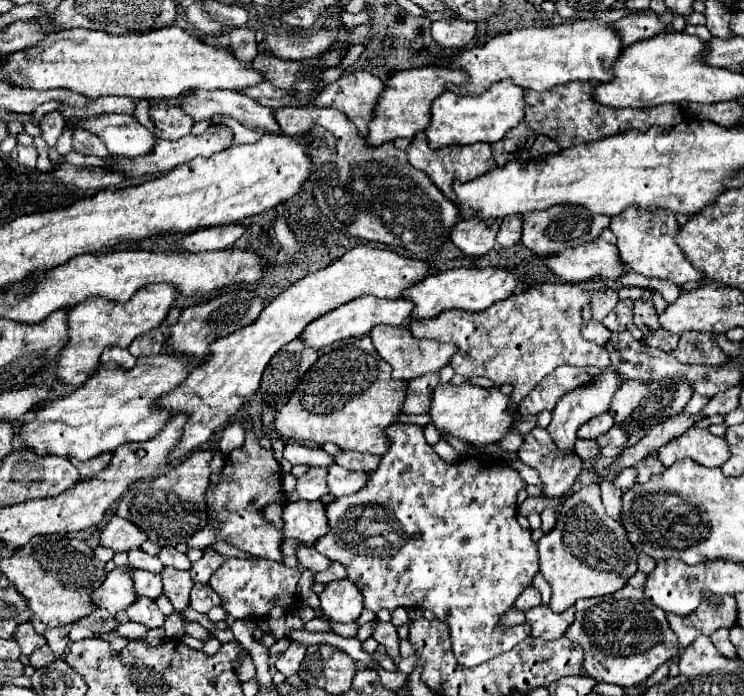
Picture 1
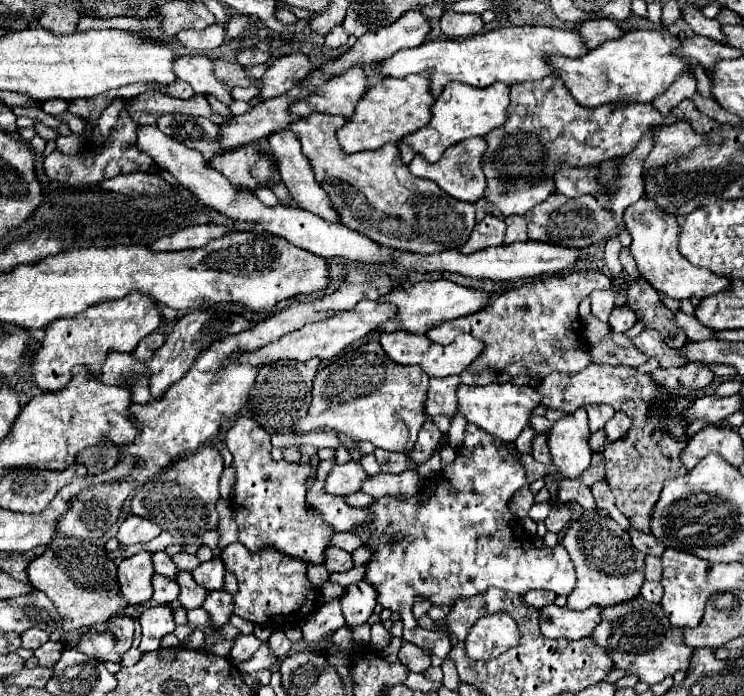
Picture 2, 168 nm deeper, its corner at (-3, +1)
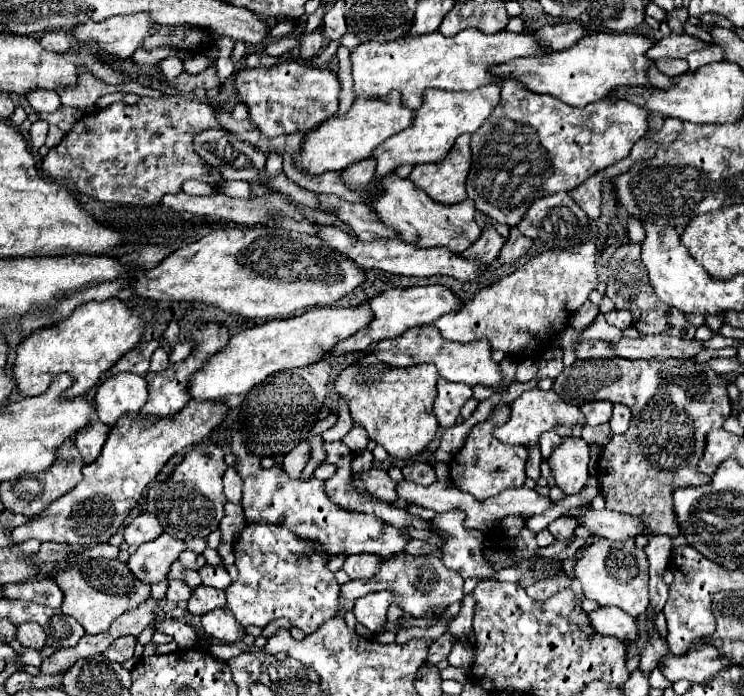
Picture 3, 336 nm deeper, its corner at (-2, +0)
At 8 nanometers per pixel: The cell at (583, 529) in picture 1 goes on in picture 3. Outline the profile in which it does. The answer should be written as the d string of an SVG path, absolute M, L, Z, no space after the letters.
M594 536L594 542L582 548L582 554L574 566L574 576L582 582L584 596L600 606L618 606L630 616L640 616L650 604L648 560L644 550L638 548L632 538L626 538L626 542L610 542L606 538Z

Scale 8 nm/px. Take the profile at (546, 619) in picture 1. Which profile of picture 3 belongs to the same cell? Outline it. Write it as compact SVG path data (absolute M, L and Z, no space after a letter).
M614 606L598 608L588 614L590 626L596 634L602 636L614 636L618 640L636 640L638 628L636 628L636 618L624 614L622 610Z

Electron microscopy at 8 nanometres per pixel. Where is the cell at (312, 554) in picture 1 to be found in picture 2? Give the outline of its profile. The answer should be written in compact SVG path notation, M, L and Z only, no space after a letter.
M331 547L327 551L327 563L325 567L331 571L331 573L343 573L343 571L349 571L353 569L353 557L351 553L343 551L343 549L337 549L337 547Z

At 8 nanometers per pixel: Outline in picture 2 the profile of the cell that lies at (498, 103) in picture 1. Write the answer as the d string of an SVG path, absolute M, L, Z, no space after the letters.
M447 83L431 105L431 121L427 127L403 137L403 141L419 155L423 155L429 163L439 161L443 151L459 141L469 137L485 137L491 129L503 125L507 121L507 105L509 105L509 85L495 83L487 89L475 89L465 83Z

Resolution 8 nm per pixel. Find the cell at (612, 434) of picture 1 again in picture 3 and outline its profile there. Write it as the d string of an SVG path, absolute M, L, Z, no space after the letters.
M614 404L614 412L610 418L610 428L614 434L624 434L628 430L630 422L630 410L624 404Z

